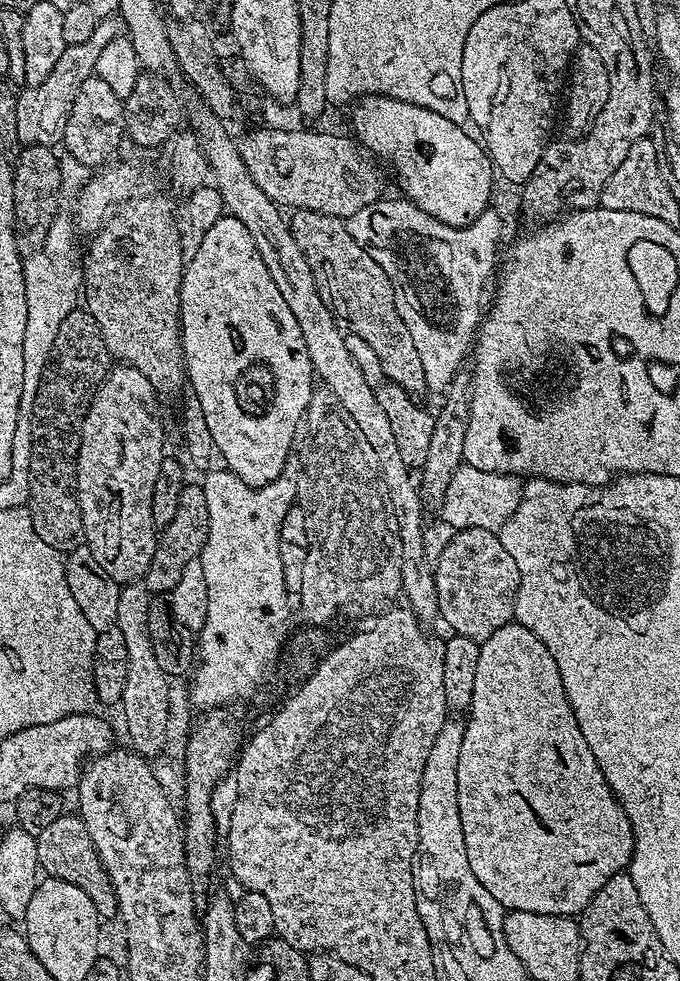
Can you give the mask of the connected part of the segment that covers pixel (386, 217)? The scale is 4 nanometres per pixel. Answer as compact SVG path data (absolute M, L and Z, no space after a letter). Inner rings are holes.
M381 198L380 208L372 204L362 206L362 210L347 217L346 223L354 242L364 240L364 244L384 244L392 232L400 232L400 228L416 228L416 232L420 232L420 236L428 236L428 244L436 248L436 256L440 256L440 268L444 268L444 276L448 276L448 284L452 284L452 296L456 296L456 308L460 308L460 336L432 336L432 328L428 328L428 324L424 324L416 312L404 312L400 317L406 322L406 330L410 330L410 338L414 338L414 347L424 365L436 364L434 384L440 390L447 389L461 371L460 363L467 352L469 355L473 345L475 330L482 318L480 299L484 296L484 287L488 284L492 267L493 272L497 267L496 247L500 244L500 232L503 233L506 227L491 210L483 212L473 224L466 225L468 232L472 232L472 260L464 260L464 256L468 256L468 248L464 248L464 229L439 224L433 216L427 216L421 208L415 208L403 198ZM472 268L476 268L476 272L472 272Z

